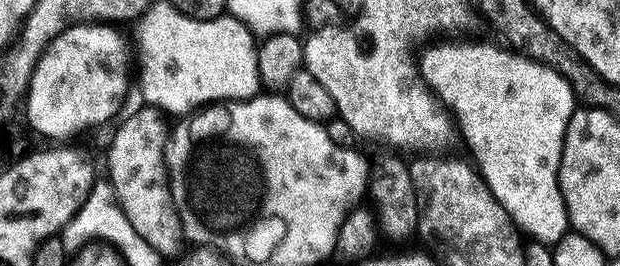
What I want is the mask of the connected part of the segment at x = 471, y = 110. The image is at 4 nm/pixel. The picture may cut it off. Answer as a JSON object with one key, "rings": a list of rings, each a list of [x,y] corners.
{"rings":[[[438,43],[423,53],[416,66],[422,82],[433,92],[434,98],[449,110],[461,142],[463,139],[470,150],[473,166],[488,185],[492,197],[496,197],[510,215],[515,228],[523,236],[530,235],[526,237],[535,243],[553,245],[571,230],[568,209],[558,184],[558,170],[564,133],[576,110],[574,90],[556,69],[502,47],[494,43]]]}

